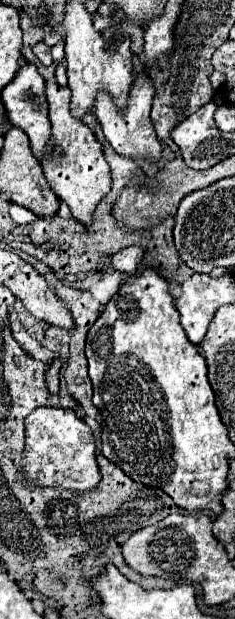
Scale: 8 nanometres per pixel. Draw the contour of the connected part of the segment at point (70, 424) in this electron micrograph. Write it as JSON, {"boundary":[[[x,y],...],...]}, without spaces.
{"boundary":[[[36,408],[26,418],[26,452],[24,476],[38,486],[58,486],[70,490],[90,490],[100,482],[96,466],[96,444],[90,426],[86,426],[74,410]]]}

